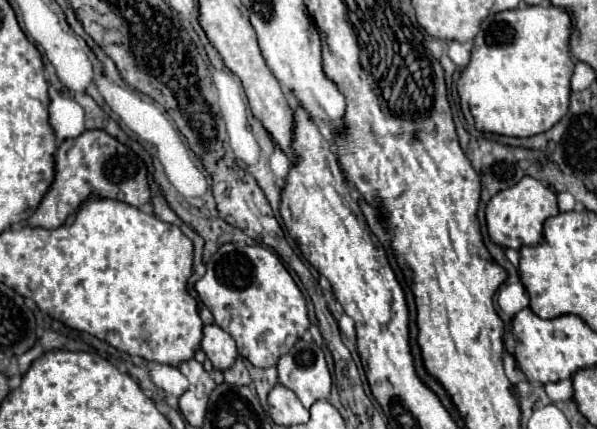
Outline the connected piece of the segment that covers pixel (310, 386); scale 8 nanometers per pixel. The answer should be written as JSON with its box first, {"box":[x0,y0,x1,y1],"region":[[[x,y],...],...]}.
{"box":[276,341,332,409],"region":[[[298,341],[298,345],[282,355],[276,365],[278,381],[294,391],[306,409],[318,399],[328,399],[332,377],[324,353],[314,343]]]}

